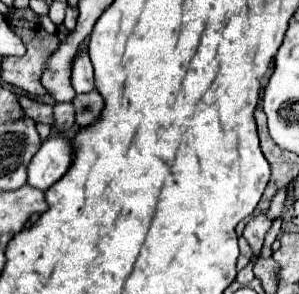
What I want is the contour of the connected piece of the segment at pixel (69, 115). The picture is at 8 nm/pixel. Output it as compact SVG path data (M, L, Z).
M56 103L54 105L54 125L56 133L64 133L74 127L74 105L70 103Z

